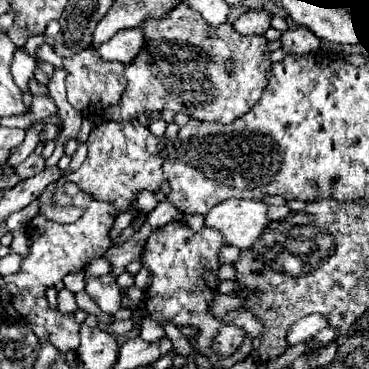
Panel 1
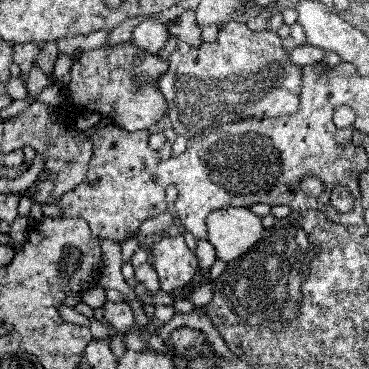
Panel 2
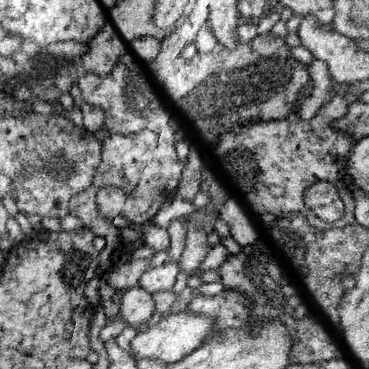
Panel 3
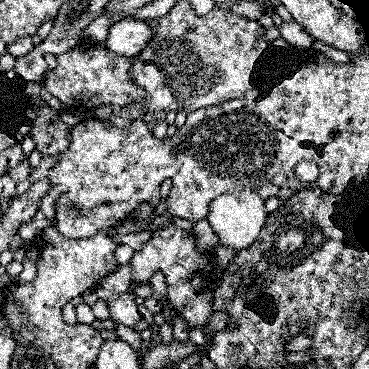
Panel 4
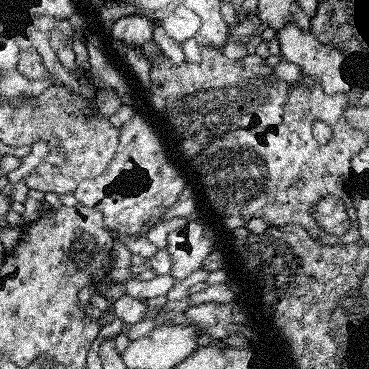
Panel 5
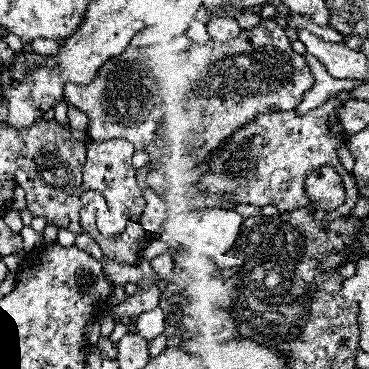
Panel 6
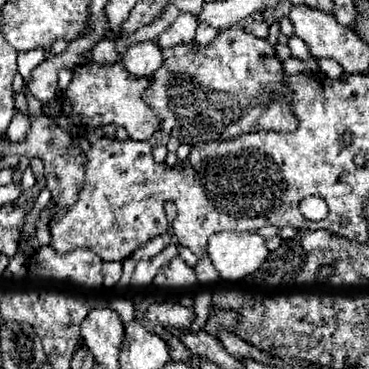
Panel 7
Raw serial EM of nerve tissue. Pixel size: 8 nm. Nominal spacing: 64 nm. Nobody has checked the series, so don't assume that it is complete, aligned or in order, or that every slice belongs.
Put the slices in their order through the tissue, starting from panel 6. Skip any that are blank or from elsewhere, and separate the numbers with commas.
6, 3, 5, 2, 7, 4, 1

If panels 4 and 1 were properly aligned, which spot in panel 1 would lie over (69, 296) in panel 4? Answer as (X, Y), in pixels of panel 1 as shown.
(54, 283)

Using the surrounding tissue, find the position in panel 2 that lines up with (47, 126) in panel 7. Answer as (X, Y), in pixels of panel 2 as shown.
(47, 112)

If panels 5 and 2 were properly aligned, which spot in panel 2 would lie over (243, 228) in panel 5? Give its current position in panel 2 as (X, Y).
(267, 216)

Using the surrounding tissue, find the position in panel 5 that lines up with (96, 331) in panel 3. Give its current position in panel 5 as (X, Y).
(94, 340)

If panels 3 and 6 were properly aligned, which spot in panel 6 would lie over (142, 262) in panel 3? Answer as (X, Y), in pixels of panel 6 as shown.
(132, 303)

